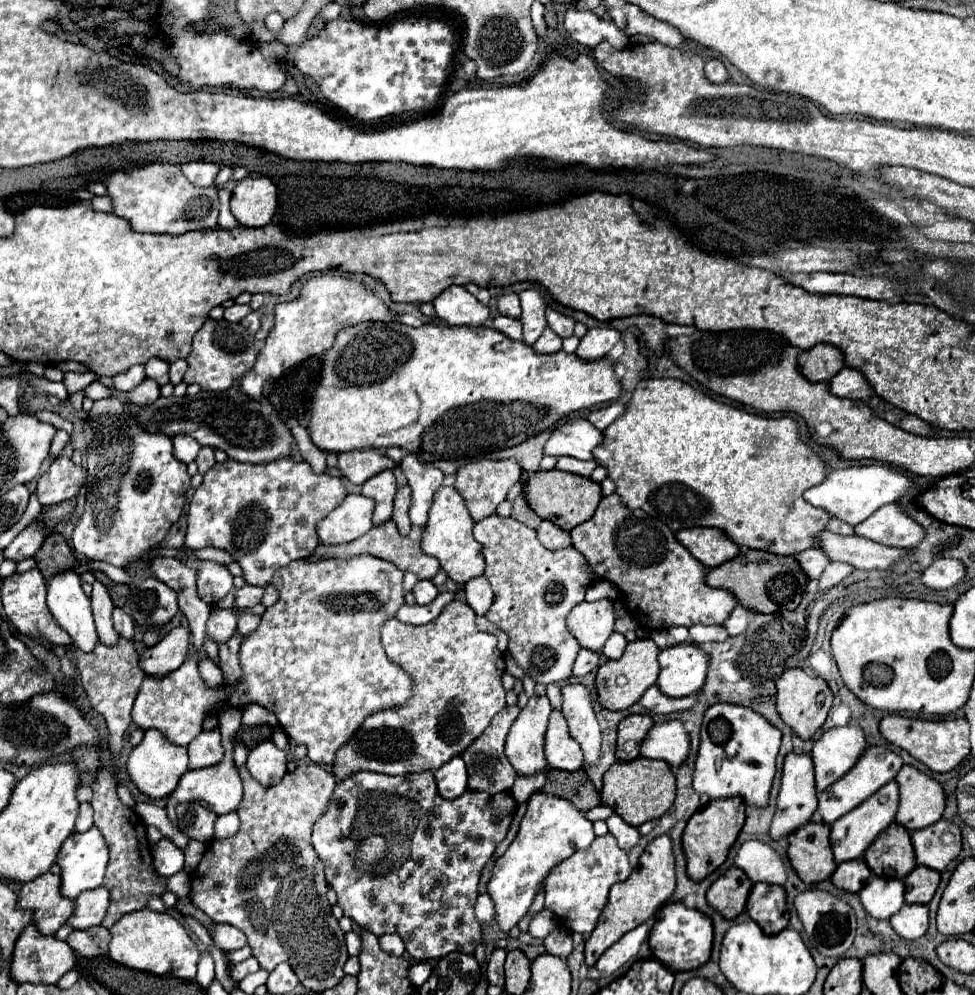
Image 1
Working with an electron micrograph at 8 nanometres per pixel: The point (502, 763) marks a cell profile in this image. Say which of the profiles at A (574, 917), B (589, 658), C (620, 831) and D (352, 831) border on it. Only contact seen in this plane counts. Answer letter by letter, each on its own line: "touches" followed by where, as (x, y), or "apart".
A: apart
B: apart
C: apart
D: touches (489, 792)

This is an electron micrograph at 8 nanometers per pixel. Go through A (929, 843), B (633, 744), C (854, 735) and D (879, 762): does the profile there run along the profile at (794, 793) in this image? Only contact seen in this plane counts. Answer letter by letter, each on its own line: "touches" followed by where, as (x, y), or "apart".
A: apart
B: apart
C: touches (814, 772)
D: touches (817, 800)

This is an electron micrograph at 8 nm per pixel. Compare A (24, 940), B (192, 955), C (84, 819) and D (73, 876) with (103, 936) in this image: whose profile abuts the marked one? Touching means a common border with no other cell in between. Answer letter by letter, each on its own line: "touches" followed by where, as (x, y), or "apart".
A: touches (71, 948)
B: touches (109, 941)
C: apart
D: apart

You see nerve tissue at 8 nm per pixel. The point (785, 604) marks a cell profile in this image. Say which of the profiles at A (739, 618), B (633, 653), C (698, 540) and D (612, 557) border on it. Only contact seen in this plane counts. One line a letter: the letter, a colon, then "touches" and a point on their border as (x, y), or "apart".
A: touches (745, 607)
B: apart
C: touches (725, 561)
D: touches (719, 588)

